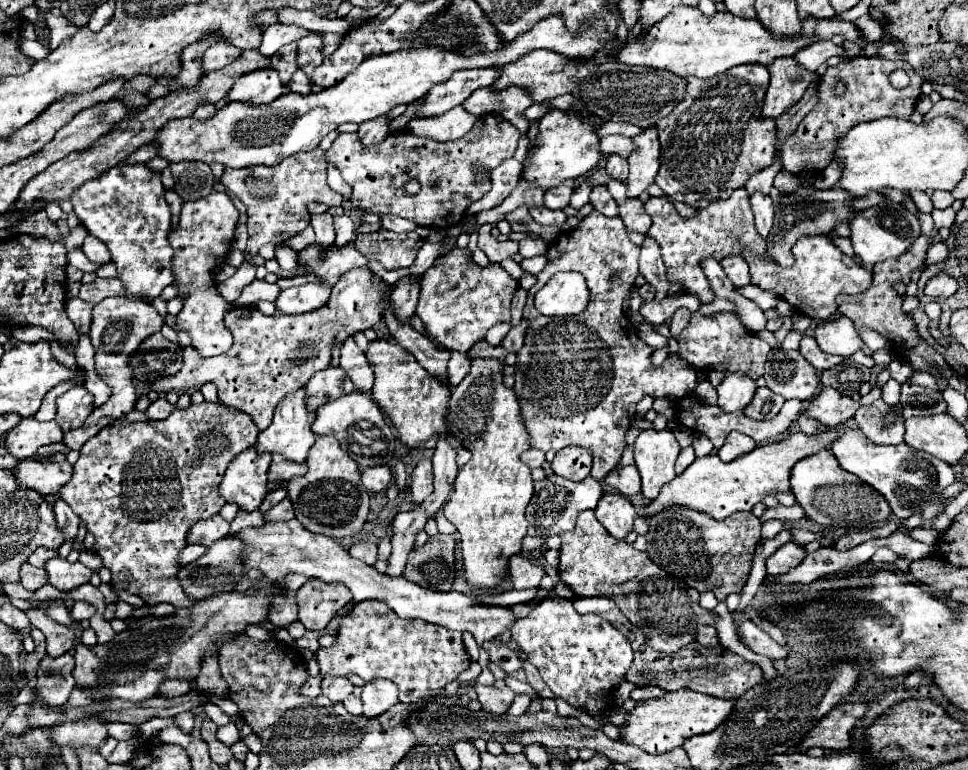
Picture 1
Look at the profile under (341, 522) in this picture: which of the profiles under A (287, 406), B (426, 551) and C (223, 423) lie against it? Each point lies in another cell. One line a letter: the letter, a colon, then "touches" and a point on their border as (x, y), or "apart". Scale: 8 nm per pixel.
A: touches (310, 448)
B: apart
C: apart

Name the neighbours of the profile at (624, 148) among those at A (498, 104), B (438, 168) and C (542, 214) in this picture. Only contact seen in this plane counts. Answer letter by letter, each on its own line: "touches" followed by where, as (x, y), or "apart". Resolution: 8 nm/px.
A: apart
B: apart
C: apart

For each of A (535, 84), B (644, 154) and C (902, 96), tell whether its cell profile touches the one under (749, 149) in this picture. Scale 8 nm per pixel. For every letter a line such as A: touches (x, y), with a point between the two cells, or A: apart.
A: touches (677, 103)
B: touches (659, 153)
C: touches (776, 149)

